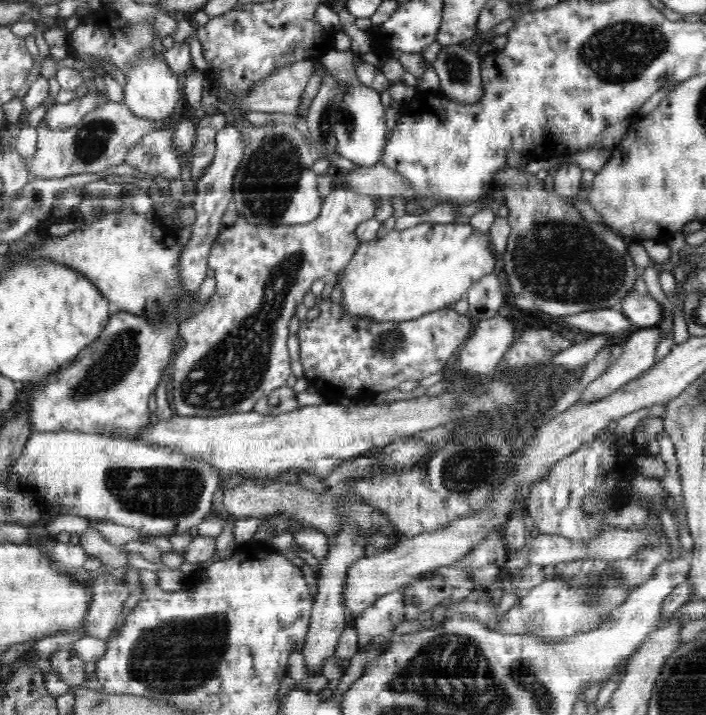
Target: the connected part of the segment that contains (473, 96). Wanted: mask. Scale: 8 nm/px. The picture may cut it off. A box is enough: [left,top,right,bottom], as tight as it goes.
[429,45,483,105]

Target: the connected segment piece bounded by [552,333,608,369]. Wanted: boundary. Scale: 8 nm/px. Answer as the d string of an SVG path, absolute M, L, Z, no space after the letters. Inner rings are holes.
M590 334L589 339L583 343L574 343L566 350L556 353L552 360L552 364L556 368L563 369L579 369L586 365L590 360L590 356L597 356L606 342L606 334Z

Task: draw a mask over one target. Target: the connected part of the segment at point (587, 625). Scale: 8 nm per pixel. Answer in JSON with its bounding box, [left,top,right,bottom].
[495,579,630,641]

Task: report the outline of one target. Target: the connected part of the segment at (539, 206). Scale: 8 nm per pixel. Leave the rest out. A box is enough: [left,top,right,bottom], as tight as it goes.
[493,166,639,319]

